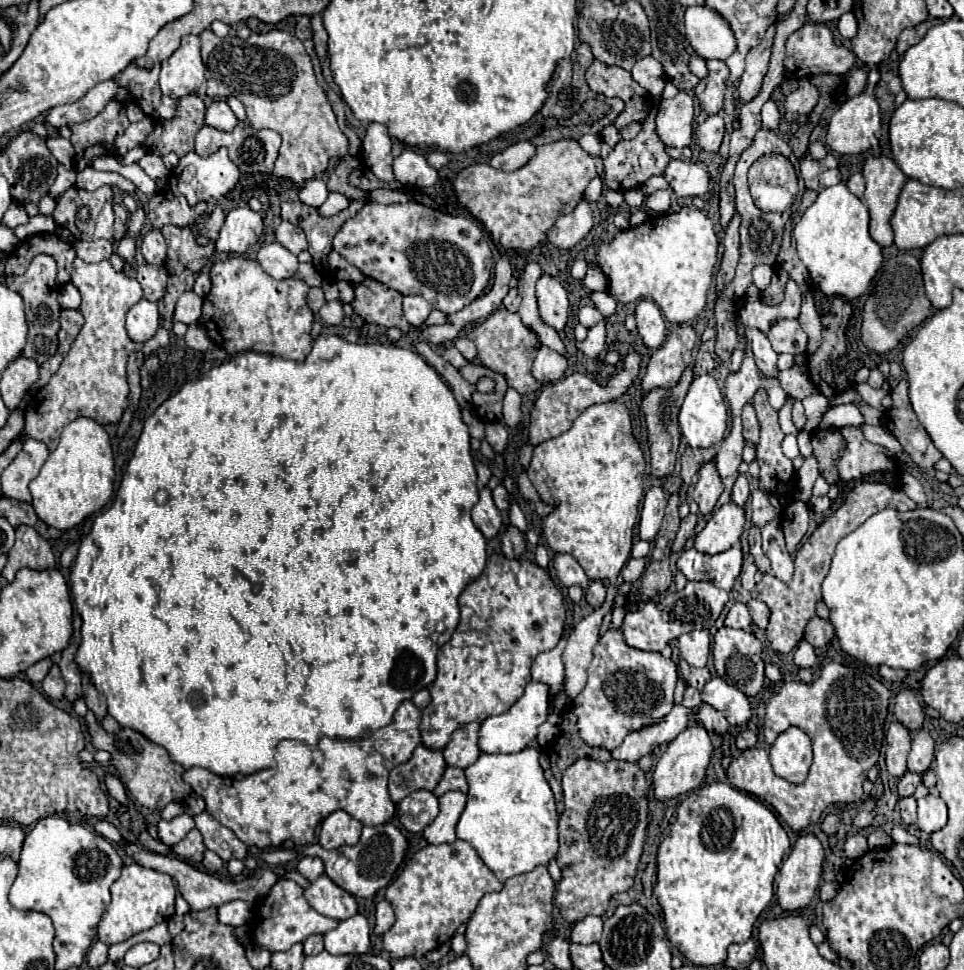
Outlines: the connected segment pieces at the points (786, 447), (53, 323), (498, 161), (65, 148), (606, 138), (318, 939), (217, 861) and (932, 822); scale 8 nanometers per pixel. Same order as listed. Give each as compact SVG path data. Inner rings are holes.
M786 436L784 442L782 442L782 450L784 450L784 456L794 460L800 452L798 452L798 444L796 444L796 436Z
M38 254L28 270L20 276L10 276L6 278L6 286L14 292L18 292L24 298L24 306L26 306L26 322L28 322L28 340L26 340L26 348L24 348L24 356L34 358L38 364L42 364L46 358L50 358L50 354L54 354L58 338L56 332L60 328L58 318L60 318L60 304L56 300L58 296L58 284L56 284L56 262L54 258L46 256L46 254Z
M518 142L518 144L506 148L504 152L496 154L490 160L490 164L504 172L514 172L514 170L522 168L534 154L536 154L536 146L532 142Z
M61 136L55 139L47 139L46 144L52 156L64 164L64 166L72 166L75 160L75 151L69 139L62 138Z
M606 126L606 128L600 132L600 140L614 148L614 146L622 140L622 136L620 136L620 132L618 132L618 130L614 130L614 126Z
M312 934L304 940L304 954L320 954L324 950L324 936L322 934Z
M206 850L206 852L204 852L204 860L202 860L202 864L204 864L210 872L216 872L224 862L222 862L222 858L220 858L218 854L214 854L212 850Z
M928 794L926 798L918 800L918 828L926 834L932 834L946 826L948 808L940 796Z

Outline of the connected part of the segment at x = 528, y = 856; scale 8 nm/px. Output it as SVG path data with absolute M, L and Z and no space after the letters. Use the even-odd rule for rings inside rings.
M524 748L516 754L486 754L466 768L468 780L468 802L456 824L456 834L460 840L466 840L480 854L484 864L498 876L500 882L506 882L512 876L530 872L538 864L548 864L558 852L558 812L554 806L552 790L544 778L544 772L538 764L538 750Z

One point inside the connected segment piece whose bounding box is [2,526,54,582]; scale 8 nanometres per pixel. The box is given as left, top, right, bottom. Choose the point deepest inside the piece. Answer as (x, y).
(31, 550)

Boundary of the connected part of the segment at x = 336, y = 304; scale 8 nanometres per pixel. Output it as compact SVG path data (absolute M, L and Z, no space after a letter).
M330 300L326 302L322 308L320 308L320 318L326 322L326 324L340 324L344 320L344 310L342 310L342 302L340 300Z

